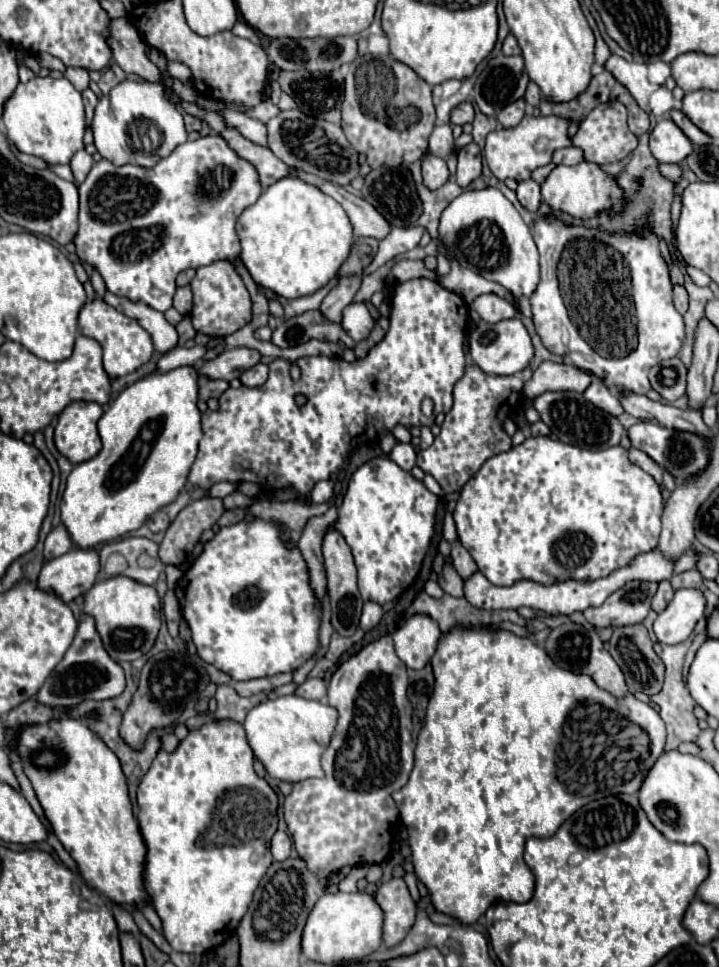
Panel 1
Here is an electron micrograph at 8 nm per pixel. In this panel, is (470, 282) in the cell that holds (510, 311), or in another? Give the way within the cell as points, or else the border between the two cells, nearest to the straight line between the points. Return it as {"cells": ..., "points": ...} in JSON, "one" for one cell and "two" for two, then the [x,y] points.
{"cells":"two","points":[[470,304],[474,301],[474,298],[489,293],[501,296],[503,299],[508,300],[508,302],[514,302]]}

